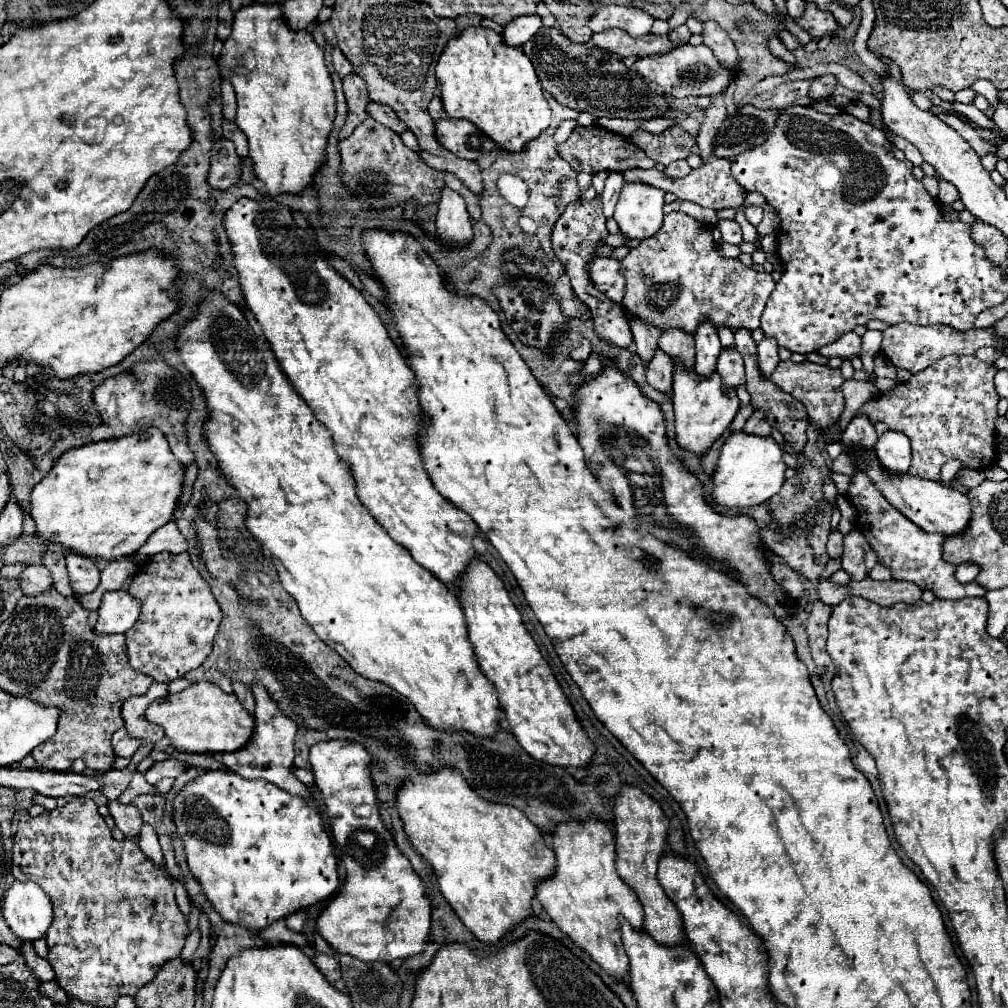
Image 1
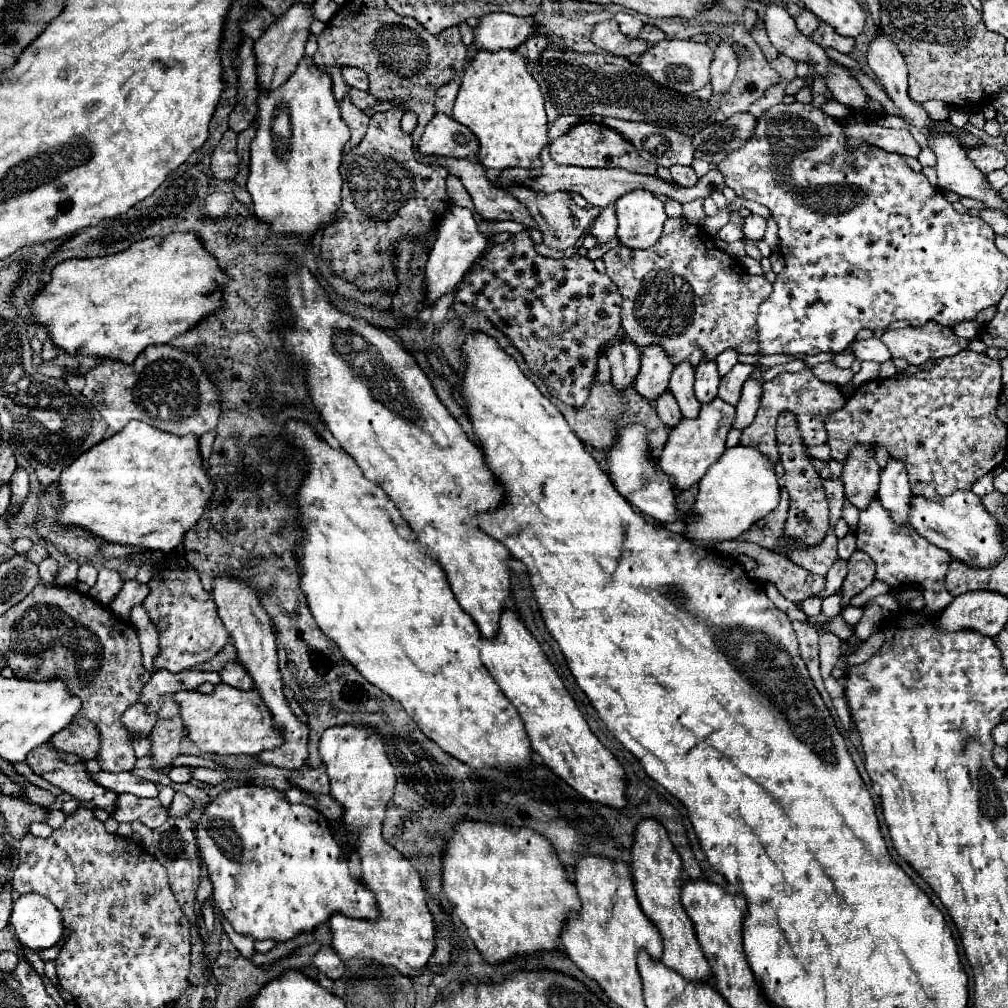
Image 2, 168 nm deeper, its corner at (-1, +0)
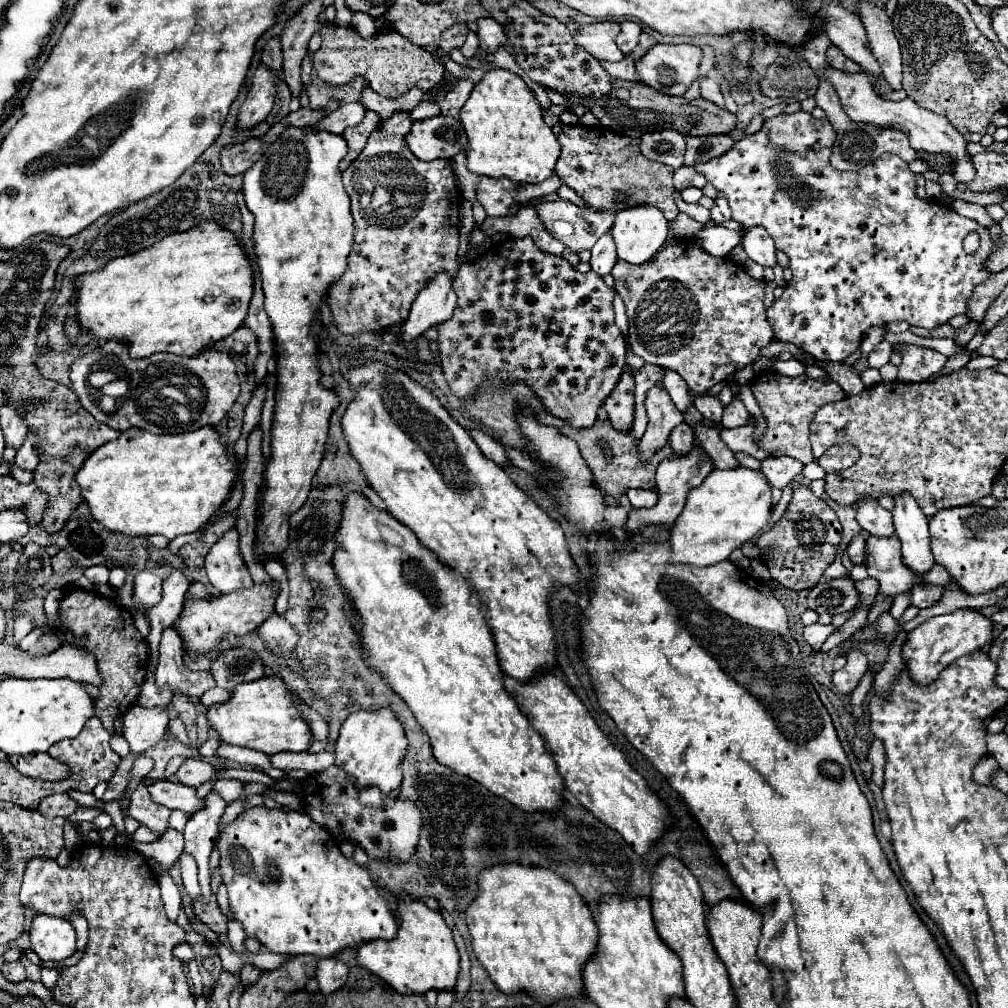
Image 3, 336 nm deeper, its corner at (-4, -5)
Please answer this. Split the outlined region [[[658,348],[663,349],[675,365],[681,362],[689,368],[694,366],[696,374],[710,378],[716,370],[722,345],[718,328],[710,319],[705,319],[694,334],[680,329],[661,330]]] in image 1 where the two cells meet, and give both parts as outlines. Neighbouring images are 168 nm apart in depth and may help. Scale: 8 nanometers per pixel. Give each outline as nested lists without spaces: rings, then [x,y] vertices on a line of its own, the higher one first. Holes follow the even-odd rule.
[[[710,319],[699,323],[694,333],[696,348],[694,369],[702,378],[710,378],[716,370],[717,358],[722,348],[718,334]]]
[[[680,329],[661,330],[658,348],[663,349],[664,354],[667,354],[675,365],[681,362],[690,368],[695,364],[694,334],[688,334],[688,331]]]

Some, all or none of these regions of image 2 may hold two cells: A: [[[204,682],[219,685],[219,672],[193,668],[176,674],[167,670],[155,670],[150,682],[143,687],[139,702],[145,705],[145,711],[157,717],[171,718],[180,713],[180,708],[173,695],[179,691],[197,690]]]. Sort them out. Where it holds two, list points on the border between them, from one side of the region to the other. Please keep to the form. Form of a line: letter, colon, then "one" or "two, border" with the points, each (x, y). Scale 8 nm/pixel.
A: one

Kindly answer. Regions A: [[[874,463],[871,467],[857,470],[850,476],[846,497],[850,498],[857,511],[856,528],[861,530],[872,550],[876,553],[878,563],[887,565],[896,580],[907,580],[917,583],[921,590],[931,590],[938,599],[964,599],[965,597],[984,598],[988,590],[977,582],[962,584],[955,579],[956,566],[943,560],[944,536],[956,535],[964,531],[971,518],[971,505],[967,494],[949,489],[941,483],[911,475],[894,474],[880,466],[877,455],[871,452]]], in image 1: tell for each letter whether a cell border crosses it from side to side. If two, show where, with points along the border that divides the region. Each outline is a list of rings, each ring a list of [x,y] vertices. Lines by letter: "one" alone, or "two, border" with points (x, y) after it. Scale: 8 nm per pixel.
A: two, border (863, 470), (876, 489), (912, 522), (929, 532), (938, 533), (943, 536)

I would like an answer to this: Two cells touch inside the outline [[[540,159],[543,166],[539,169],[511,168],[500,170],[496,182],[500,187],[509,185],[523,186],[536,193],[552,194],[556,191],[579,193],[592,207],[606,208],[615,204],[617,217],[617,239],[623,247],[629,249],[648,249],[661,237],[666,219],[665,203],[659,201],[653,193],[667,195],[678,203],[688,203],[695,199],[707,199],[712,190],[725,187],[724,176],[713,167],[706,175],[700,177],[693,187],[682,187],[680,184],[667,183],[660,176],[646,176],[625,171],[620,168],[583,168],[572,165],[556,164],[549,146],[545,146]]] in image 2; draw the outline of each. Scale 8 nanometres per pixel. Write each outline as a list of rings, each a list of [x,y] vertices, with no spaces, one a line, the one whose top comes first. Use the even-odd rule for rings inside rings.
[[[545,146],[540,159],[543,166],[539,169],[511,168],[500,170],[496,182],[500,187],[508,188],[509,185],[523,186],[536,193],[552,194],[556,191],[579,193],[592,207],[606,208],[615,204],[624,193],[642,189],[653,193],[667,195],[678,203],[688,203],[695,199],[707,199],[712,190],[722,190],[725,187],[724,176],[713,167],[706,175],[700,177],[693,187],[682,187],[680,184],[667,183],[660,176],[646,176],[625,171],[620,168],[583,168],[572,165],[556,164],[551,155],[549,146]]]
[[[635,189],[615,202],[617,239],[629,249],[648,249],[661,237],[666,219],[665,203],[653,192]]]

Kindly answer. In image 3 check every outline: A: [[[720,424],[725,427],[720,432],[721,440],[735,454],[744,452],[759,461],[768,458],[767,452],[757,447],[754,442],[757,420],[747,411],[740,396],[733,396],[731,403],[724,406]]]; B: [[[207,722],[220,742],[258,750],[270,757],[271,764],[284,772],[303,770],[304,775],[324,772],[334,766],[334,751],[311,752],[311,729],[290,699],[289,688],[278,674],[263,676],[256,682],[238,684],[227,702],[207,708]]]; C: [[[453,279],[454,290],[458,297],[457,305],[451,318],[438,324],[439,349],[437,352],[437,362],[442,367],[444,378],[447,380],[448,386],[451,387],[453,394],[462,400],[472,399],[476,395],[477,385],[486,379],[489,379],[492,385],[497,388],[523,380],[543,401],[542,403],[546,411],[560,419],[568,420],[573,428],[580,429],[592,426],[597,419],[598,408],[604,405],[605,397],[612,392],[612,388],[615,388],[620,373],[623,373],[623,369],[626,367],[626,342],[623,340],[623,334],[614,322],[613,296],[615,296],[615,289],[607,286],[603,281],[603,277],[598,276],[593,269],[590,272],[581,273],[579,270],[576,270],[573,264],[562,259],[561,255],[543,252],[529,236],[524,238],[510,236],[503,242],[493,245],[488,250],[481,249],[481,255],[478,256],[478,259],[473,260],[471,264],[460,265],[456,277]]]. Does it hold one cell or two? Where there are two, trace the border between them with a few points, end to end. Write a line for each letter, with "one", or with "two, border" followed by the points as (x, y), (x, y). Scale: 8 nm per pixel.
A: two, border (750, 415), (743, 425), (725, 428)
B: two, border (307, 751), (283, 751), (277, 752), (270, 757)
C: one

